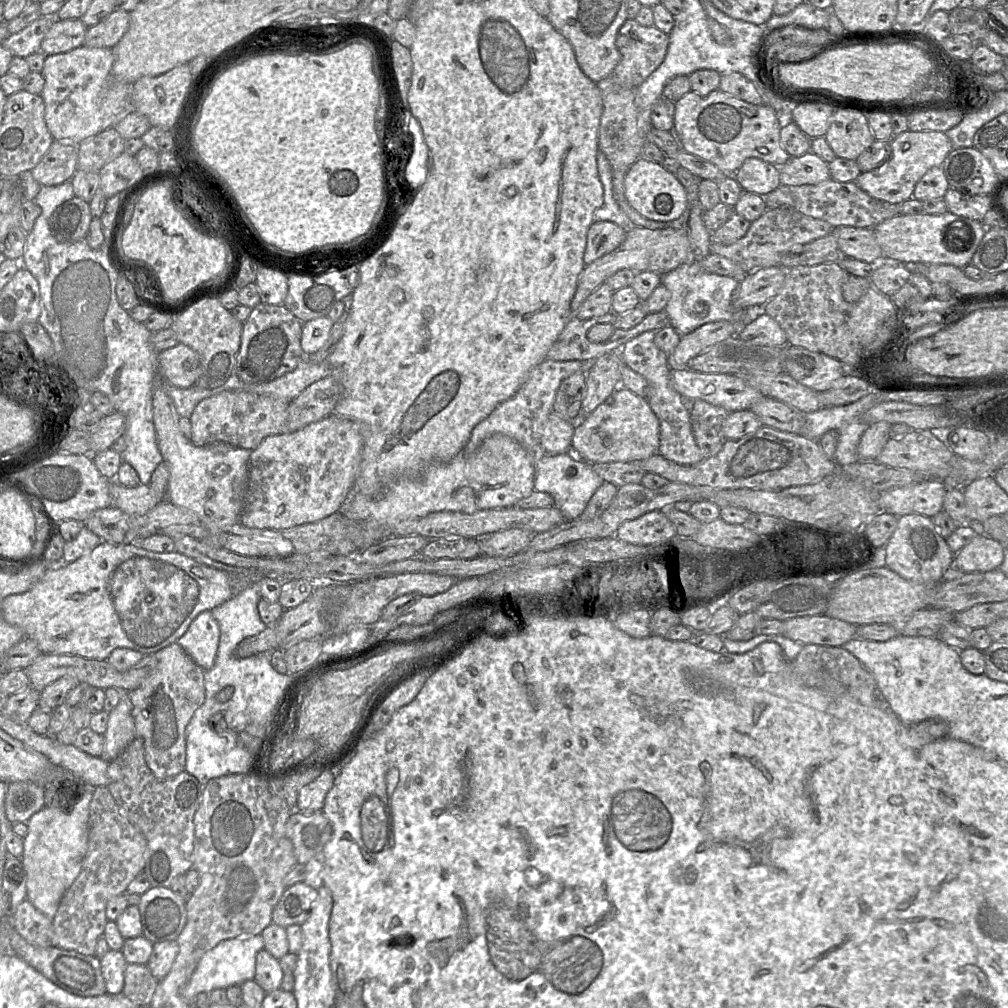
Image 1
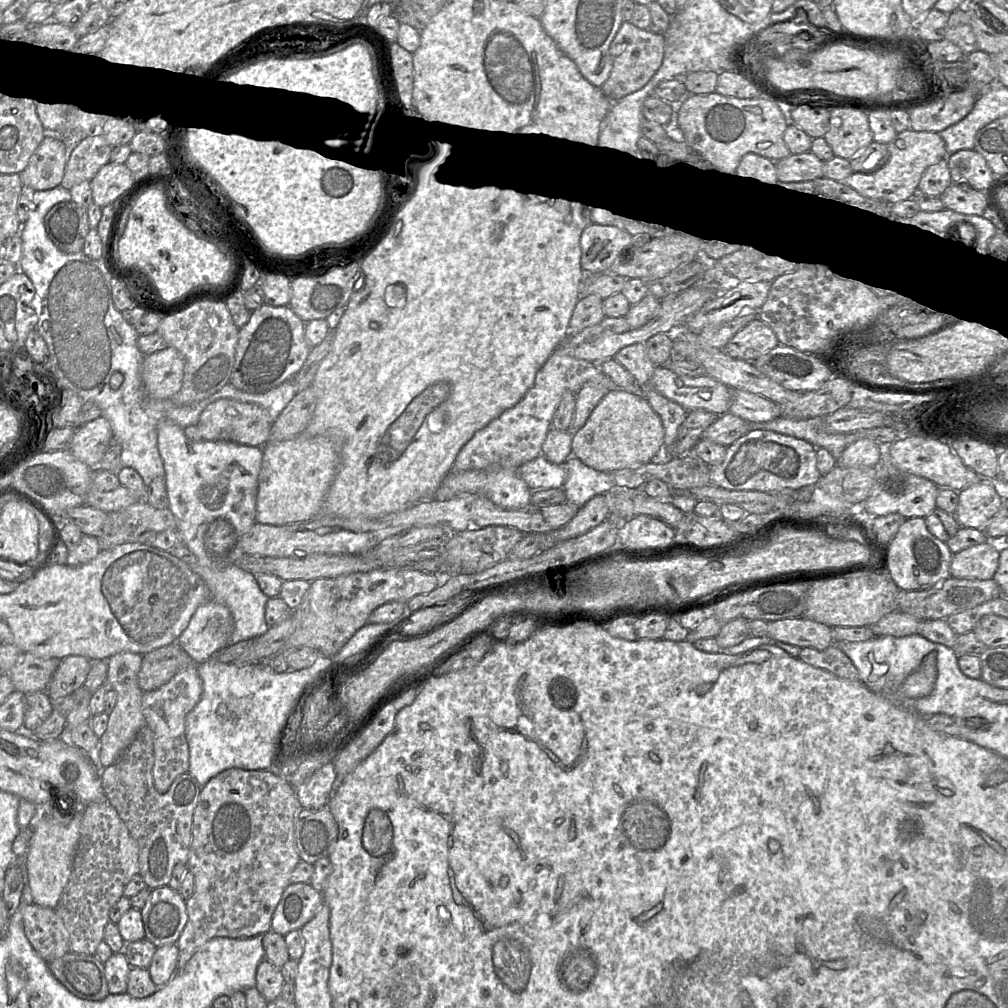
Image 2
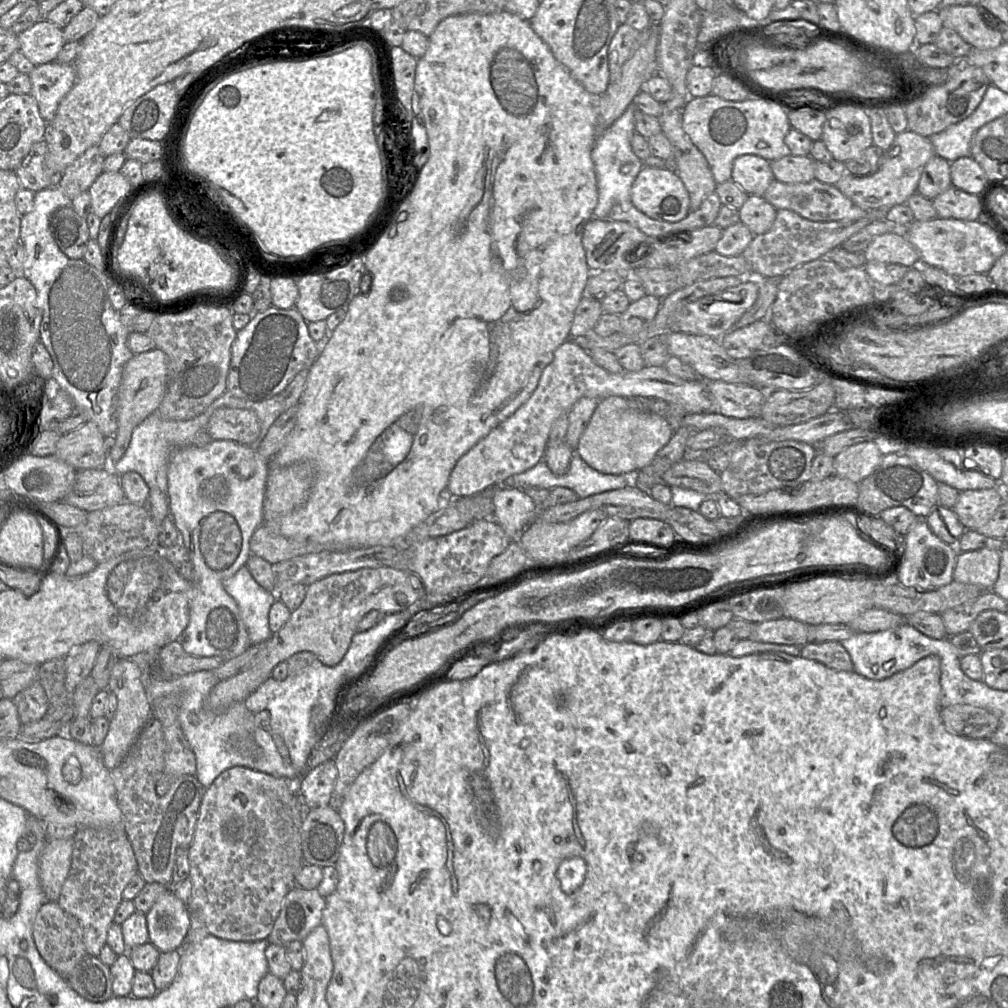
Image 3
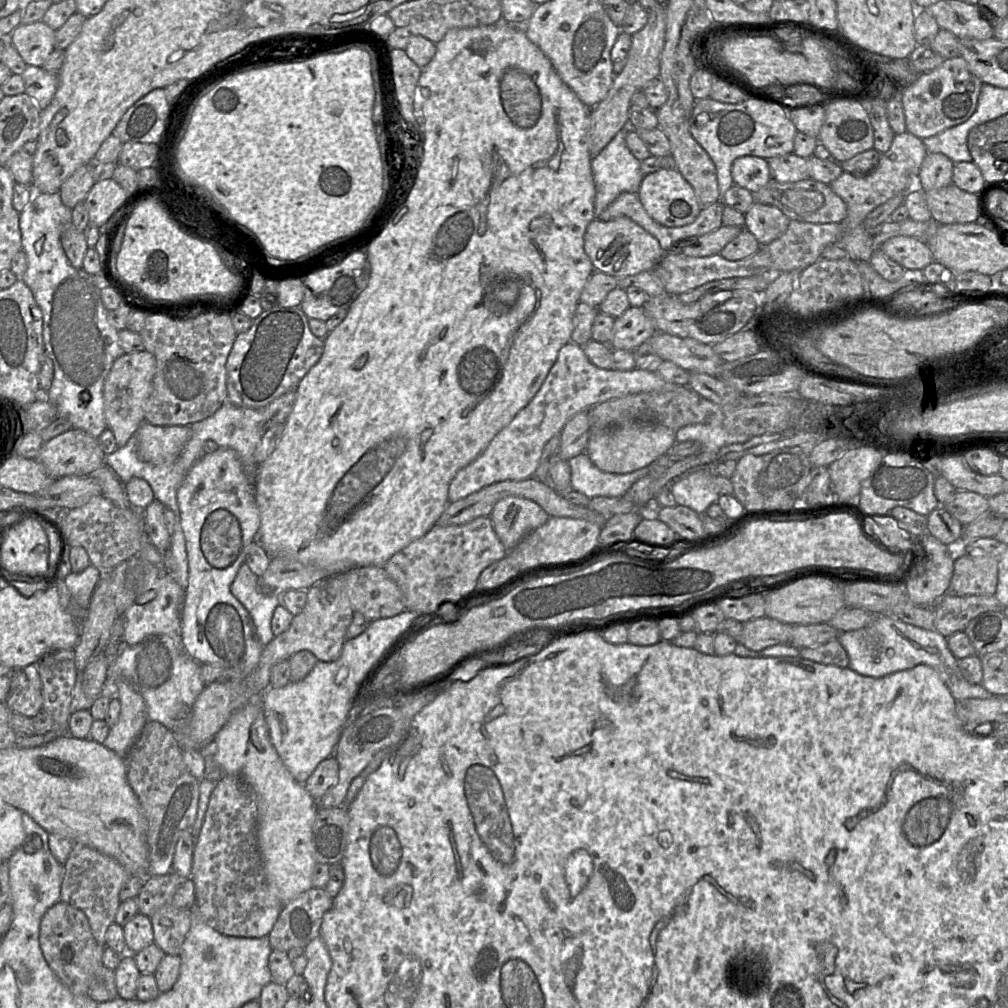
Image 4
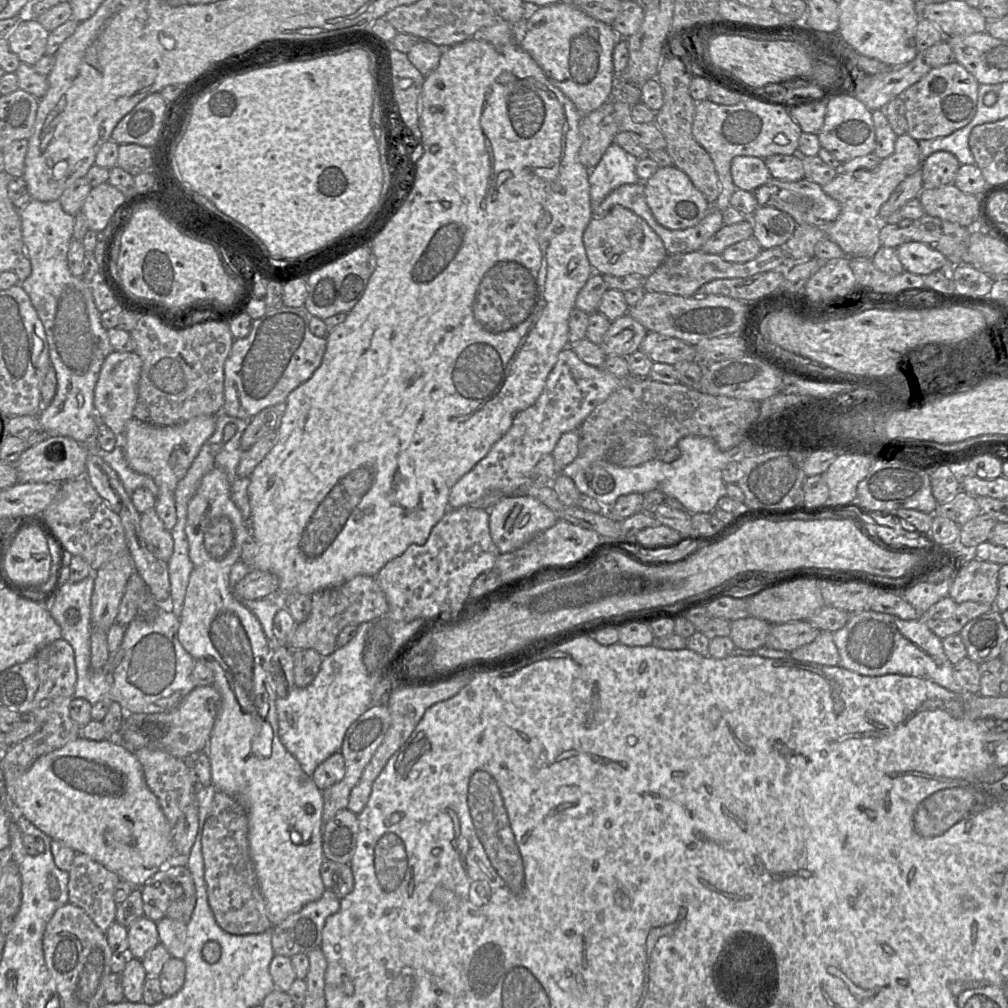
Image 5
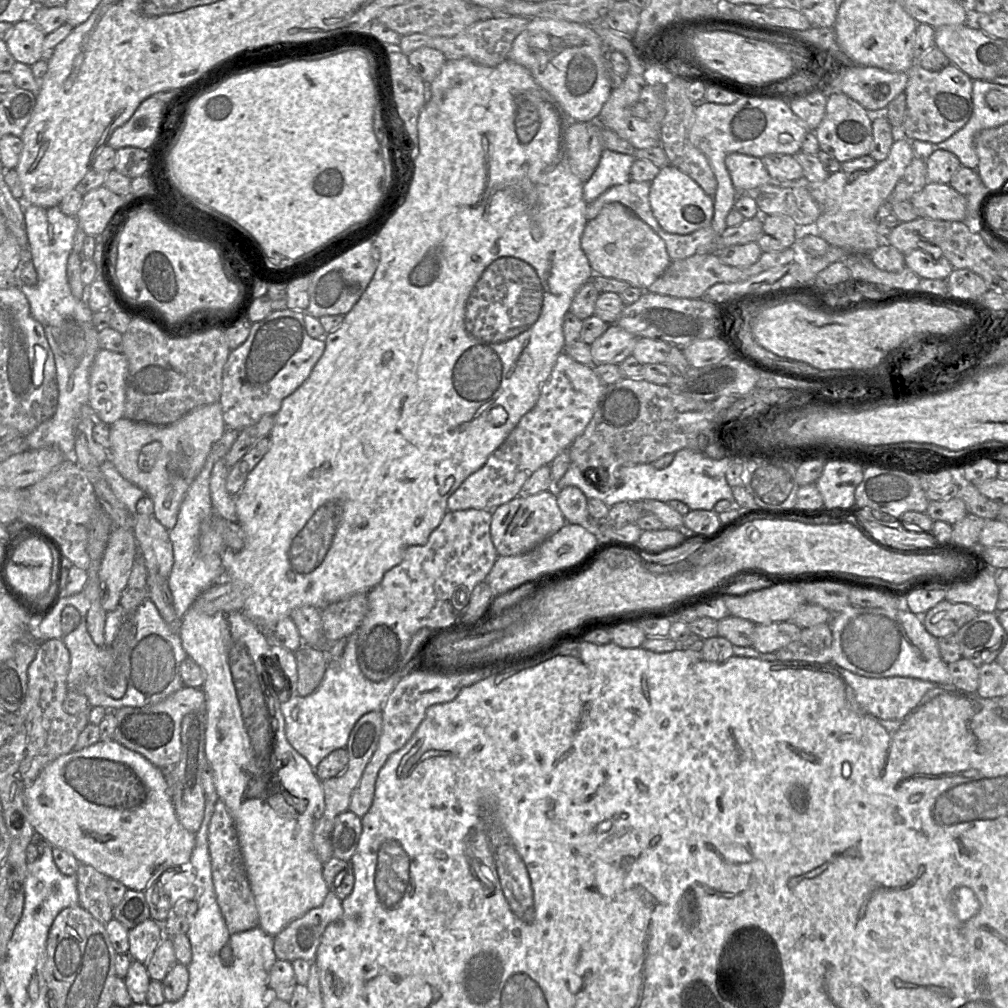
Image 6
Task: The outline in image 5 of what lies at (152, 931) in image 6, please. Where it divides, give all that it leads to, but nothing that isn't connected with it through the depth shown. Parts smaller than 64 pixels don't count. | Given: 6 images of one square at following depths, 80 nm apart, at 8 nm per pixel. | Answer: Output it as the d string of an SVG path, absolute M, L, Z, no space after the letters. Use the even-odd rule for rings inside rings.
M142 916L133 922L127 931L128 956L142 960L144 956L160 943L157 921Z

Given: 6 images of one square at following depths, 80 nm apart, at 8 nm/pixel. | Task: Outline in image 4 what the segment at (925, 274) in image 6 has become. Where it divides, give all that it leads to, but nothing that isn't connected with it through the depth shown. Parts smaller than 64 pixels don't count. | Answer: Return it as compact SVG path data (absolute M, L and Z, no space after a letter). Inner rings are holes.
M891 237L878 249L900 264L905 270L922 270L934 261L928 245L915 237Z

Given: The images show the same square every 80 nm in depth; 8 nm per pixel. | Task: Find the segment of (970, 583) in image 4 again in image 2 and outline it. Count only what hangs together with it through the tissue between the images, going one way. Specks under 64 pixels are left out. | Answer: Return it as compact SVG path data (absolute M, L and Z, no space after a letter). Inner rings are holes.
M987 540L954 554L951 576L977 580L993 579L999 564L1001 544Z

